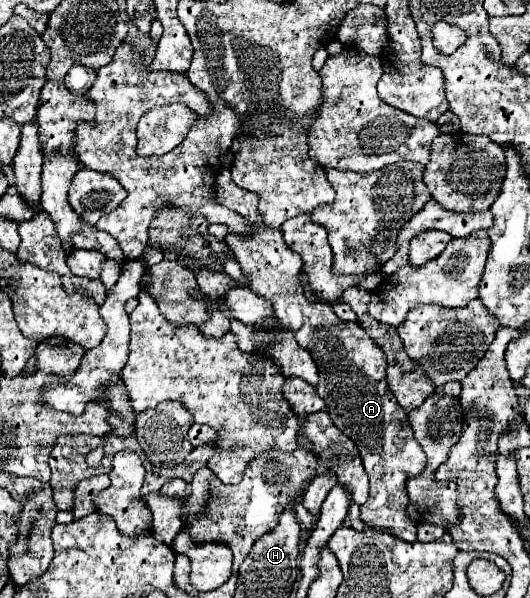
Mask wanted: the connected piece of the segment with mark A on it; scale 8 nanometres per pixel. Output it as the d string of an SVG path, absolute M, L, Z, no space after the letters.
M222 169L216 177L216 199L220 205L242 215L252 229L250 237L228 233L226 243L234 251L242 273L250 277L250 289L260 297L268 299L278 315L280 323L296 335L296 341L310 351L320 381L314 387L316 393L326 401L326 409L334 425L348 435L364 461L364 469L370 477L370 497L360 507L360 519L374 527L392 533L394 537L414 543L416 541L416 523L408 519L408 493L406 481L418 477L426 467L426 455L420 443L410 431L408 415L398 405L394 393L386 381L386 357L382 349L368 339L364 329L358 323L340 321L332 305L328 303L310 303L304 297L302 285L298 281L302 259L286 243L280 231L272 231L262 225L258 213L258 197L246 189L240 189L232 183L230 171Z

